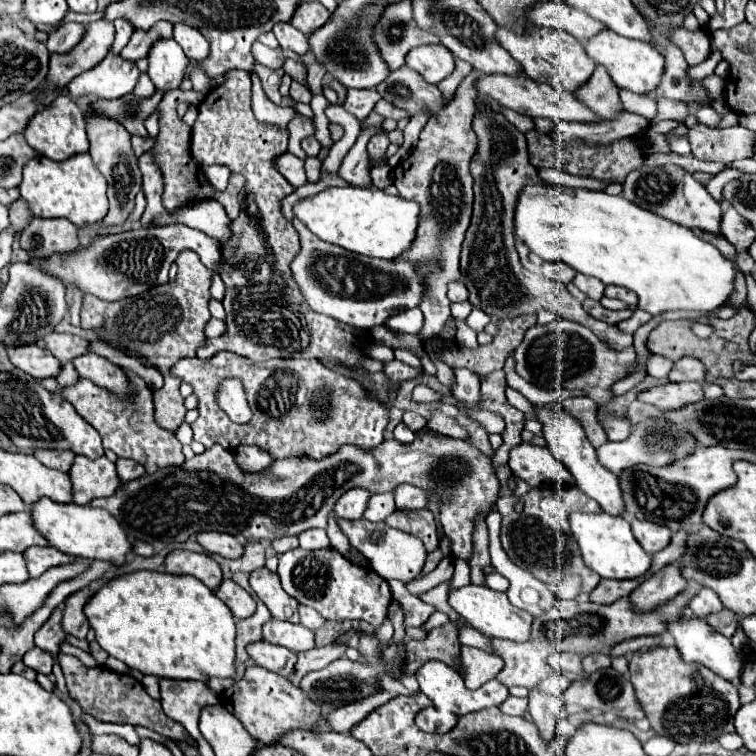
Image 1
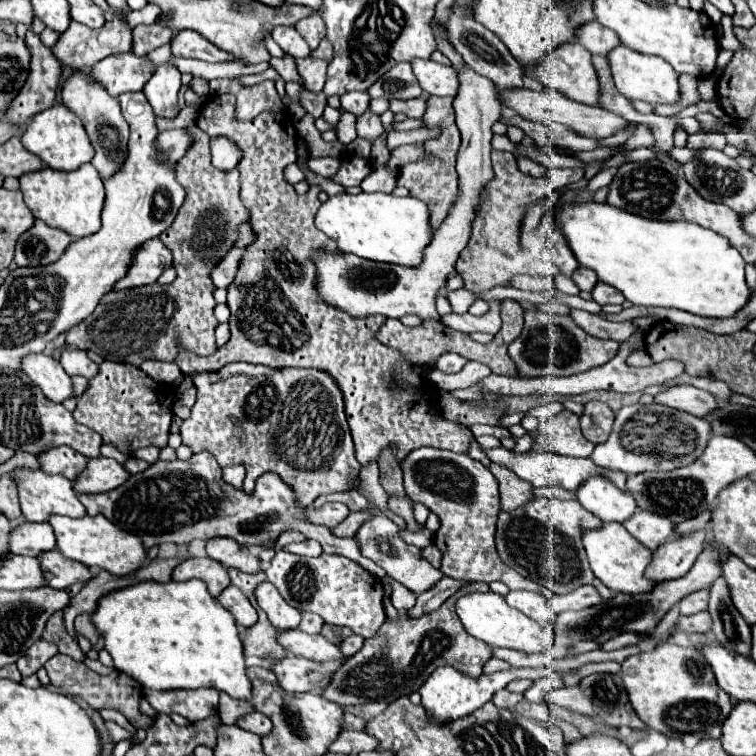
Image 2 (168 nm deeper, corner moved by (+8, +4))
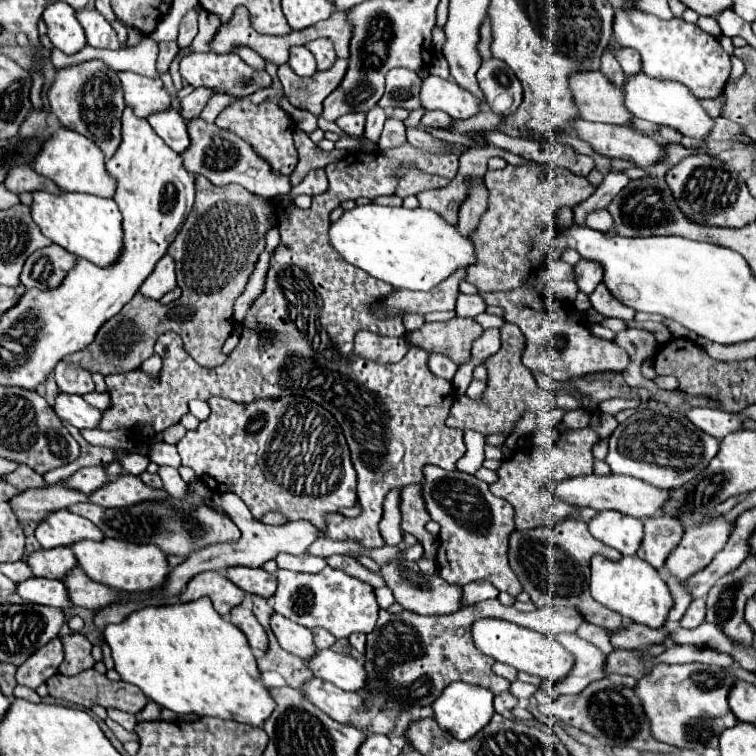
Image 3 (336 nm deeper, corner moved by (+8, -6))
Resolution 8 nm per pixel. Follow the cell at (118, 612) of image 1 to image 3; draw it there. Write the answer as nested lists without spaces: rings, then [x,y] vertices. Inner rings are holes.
[[[209,599],[137,609],[127,615],[121,623],[107,625],[103,635],[111,647],[115,671],[121,675],[121,679],[131,685],[137,685],[151,701],[175,711],[177,715],[197,713],[201,717],[209,715],[233,719],[259,727],[275,709],[275,701],[269,697],[269,691],[259,679],[255,655],[251,653],[245,635],[233,623],[223,619],[213,609]]]

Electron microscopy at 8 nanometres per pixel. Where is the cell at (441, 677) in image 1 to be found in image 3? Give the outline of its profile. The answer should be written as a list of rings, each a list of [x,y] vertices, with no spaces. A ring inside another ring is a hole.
[[[449,683],[439,699],[433,701],[431,709],[439,727],[459,741],[467,741],[481,731],[495,713],[493,693],[467,683]]]

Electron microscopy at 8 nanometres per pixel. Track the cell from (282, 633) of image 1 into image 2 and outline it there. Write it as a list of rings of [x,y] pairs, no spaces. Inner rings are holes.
[[[291,629],[291,631],[279,633],[277,639],[295,657],[305,657],[317,663],[327,663],[327,661],[343,663],[347,659],[339,649],[339,645],[327,641],[323,635],[307,635],[299,629]]]

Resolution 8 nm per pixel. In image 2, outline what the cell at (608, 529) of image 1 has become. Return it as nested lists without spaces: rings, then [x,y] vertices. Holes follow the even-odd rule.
[[[609,523],[603,525],[603,529],[597,531],[585,531],[583,533],[583,545],[591,563],[591,569],[595,577],[607,585],[615,593],[629,593],[629,595],[639,595],[639,593],[649,593],[657,585],[655,581],[645,577],[645,569],[651,563],[651,551],[641,545],[633,535],[623,525]]]

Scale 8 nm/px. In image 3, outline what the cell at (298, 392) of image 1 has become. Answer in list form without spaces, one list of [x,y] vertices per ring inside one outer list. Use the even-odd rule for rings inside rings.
[[[299,395],[257,399],[249,405],[225,397],[213,397],[207,403],[211,407],[211,415],[201,421],[195,431],[187,431],[177,443],[177,449],[181,463],[191,467],[213,493],[235,493],[245,501],[255,519],[277,511],[283,513],[287,521],[307,519],[321,527],[321,531],[325,531],[323,515],[327,511],[339,511],[341,507],[353,507],[357,503],[357,475],[349,457],[349,447],[339,423],[329,411],[325,411],[325,407]]]

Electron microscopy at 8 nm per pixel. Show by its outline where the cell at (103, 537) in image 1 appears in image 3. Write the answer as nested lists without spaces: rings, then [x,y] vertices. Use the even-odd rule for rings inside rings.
[[[83,539],[81,543],[73,543],[73,555],[77,557],[77,565],[85,571],[85,575],[97,583],[103,583],[117,591],[149,591],[159,587],[167,573],[167,557],[153,545],[137,545],[117,539],[103,539],[101,543]]]

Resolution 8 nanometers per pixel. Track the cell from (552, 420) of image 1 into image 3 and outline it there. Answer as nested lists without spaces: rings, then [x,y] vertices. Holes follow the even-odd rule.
[[[599,511],[589,521],[589,531],[593,537],[609,547],[615,547],[623,555],[633,555],[643,539],[643,525],[631,515],[621,515],[619,511]]]

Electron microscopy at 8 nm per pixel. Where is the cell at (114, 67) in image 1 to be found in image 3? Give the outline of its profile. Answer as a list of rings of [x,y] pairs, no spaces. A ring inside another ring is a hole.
[[[119,71],[119,81],[125,97],[125,105],[133,107],[137,117],[147,117],[153,111],[167,109],[171,105],[169,93],[159,77],[143,77],[127,71]]]

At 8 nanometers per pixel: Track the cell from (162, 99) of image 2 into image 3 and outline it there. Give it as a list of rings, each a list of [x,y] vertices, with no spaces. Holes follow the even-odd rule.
[[[177,109],[169,111],[155,111],[149,119],[149,125],[155,129],[155,133],[177,153],[181,153],[189,145],[189,135],[185,121]]]

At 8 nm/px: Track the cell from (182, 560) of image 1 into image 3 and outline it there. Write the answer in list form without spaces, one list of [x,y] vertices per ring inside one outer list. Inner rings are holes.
[[[205,571],[201,575],[195,575],[185,591],[179,595],[183,603],[195,601],[199,597],[209,597],[213,601],[213,607],[219,615],[227,615],[231,607],[239,605],[243,599],[243,591],[233,585],[225,575],[215,571]]]

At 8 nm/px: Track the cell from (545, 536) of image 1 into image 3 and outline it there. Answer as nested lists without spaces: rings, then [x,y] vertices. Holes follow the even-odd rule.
[[[565,519],[561,523],[557,523],[555,527],[533,527],[527,531],[513,531],[509,535],[509,565],[515,571],[517,579],[523,585],[523,591],[527,591],[531,595],[531,601],[537,607],[543,605],[567,605],[567,607],[577,607],[585,621],[605,627],[605,629],[617,629],[623,623],[623,617],[615,611],[605,609],[605,605],[597,603],[591,593],[589,593],[589,559],[593,553],[601,553],[607,559],[619,559],[621,553],[613,547],[605,547],[605,543],[601,543],[599,539],[593,539],[593,535],[587,529],[587,523],[579,521],[579,519]]]

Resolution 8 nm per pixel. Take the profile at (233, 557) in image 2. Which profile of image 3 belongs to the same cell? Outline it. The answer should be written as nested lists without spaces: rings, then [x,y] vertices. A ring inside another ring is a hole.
[[[231,567],[225,569],[225,577],[229,577],[237,587],[249,593],[257,593],[261,597],[269,597],[277,589],[277,579],[273,573],[267,573],[265,569],[253,569],[253,567]]]

